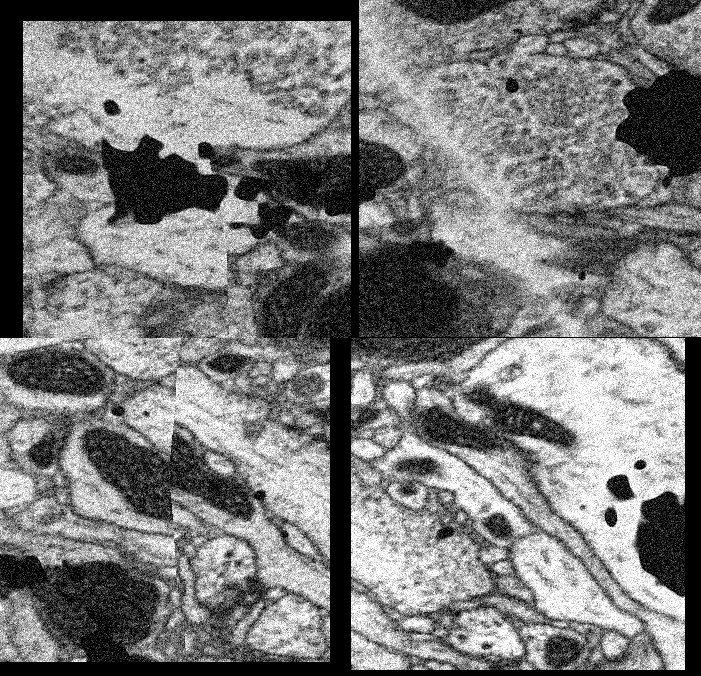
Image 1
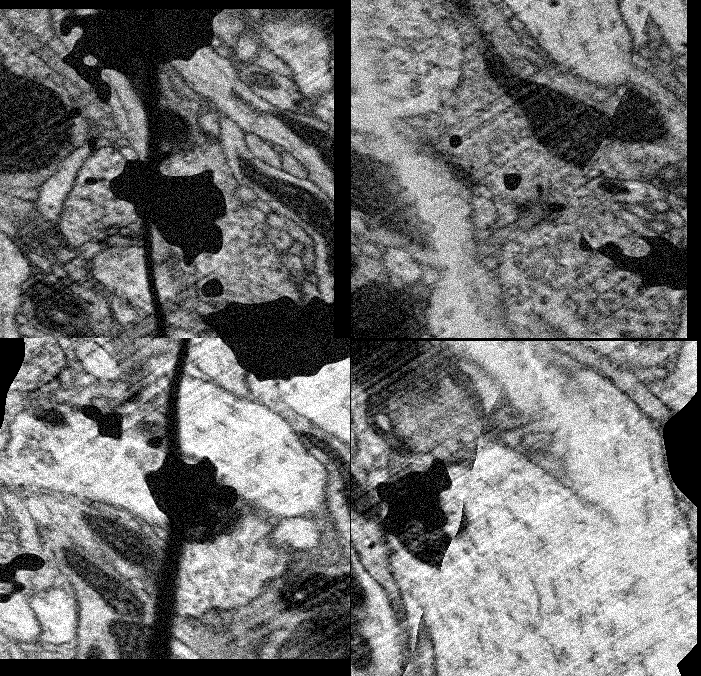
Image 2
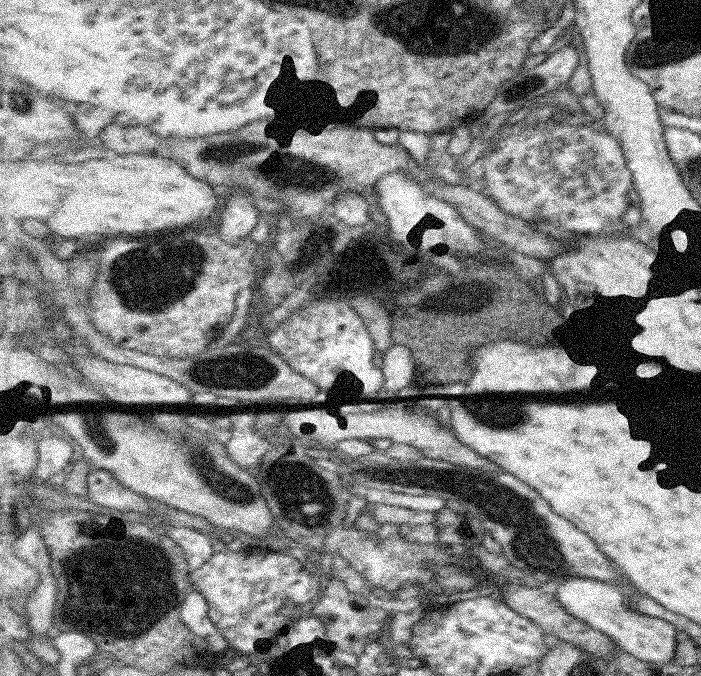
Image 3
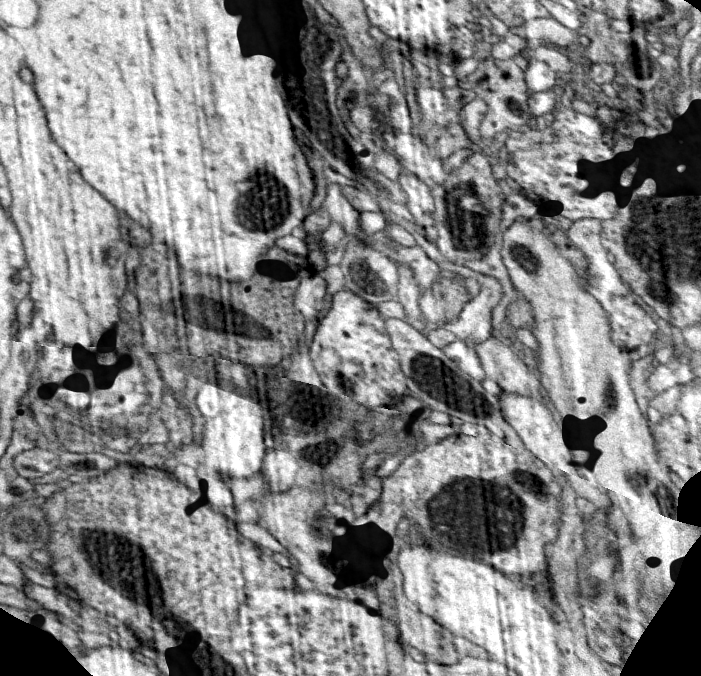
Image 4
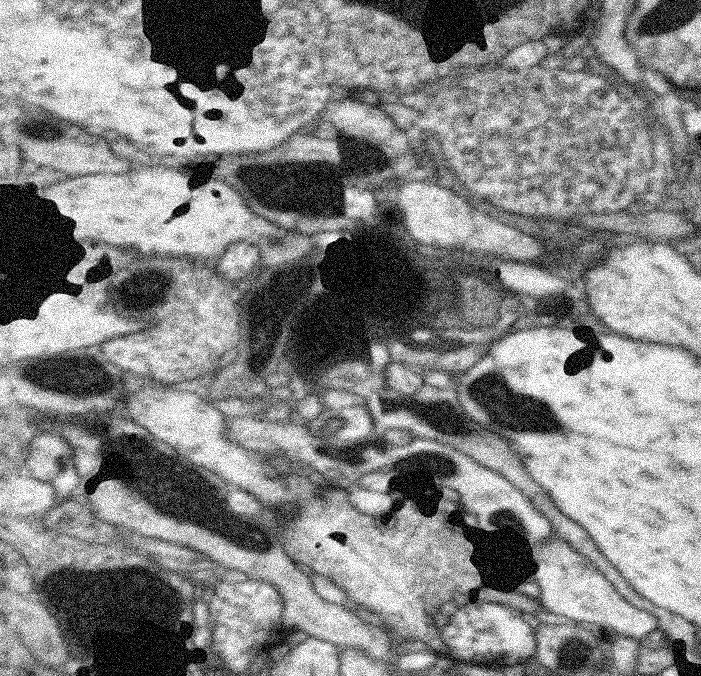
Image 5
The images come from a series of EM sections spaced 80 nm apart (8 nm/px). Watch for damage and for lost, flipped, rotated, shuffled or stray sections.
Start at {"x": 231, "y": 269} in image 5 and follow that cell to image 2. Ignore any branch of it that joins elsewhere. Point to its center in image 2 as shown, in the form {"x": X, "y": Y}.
{"x": 298, "y": 535}

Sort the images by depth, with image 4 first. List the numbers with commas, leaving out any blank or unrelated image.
4, 3, 2, 5, 1

